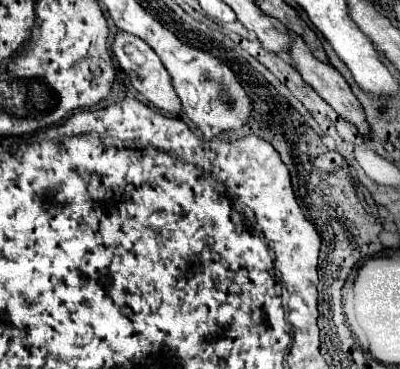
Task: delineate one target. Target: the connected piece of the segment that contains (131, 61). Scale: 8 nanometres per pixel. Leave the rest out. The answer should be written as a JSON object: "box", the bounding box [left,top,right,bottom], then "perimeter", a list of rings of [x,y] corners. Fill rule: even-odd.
{"box":[113,33,181,115],"perimeter":[[[117,33],[115,41],[113,41],[113,53],[121,65],[121,69],[127,73],[131,85],[147,99],[151,101],[153,107],[165,111],[165,113],[171,113],[171,115],[177,115],[181,111],[181,101],[173,89],[173,83],[171,83],[171,75],[169,71],[165,69],[165,65],[161,63],[161,59],[155,55],[155,51],[145,43],[141,41],[139,37],[135,35],[127,35],[127,33]]]}

